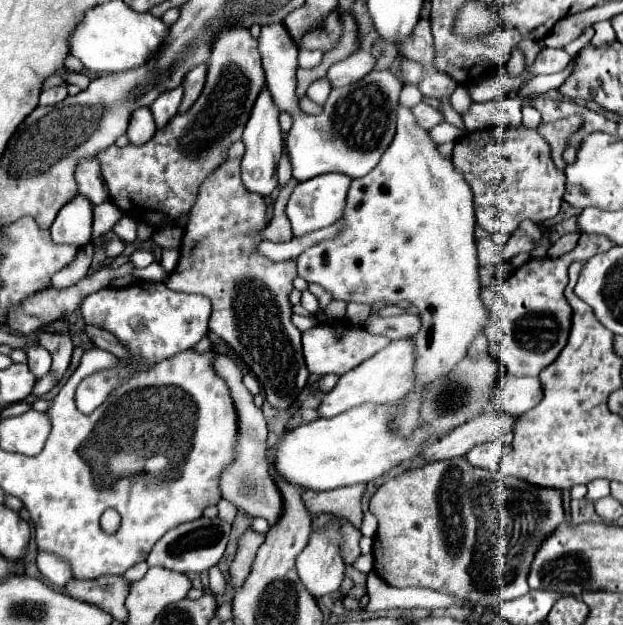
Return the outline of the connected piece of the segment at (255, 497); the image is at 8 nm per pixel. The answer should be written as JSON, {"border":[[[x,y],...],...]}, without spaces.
{"border":[[[217,354],[215,370],[219,376],[227,380],[227,386],[233,394],[235,408],[239,414],[239,444],[237,444],[237,458],[235,462],[221,474],[221,492],[223,498],[231,500],[237,508],[245,510],[249,516],[261,516],[269,522],[269,526],[275,526],[283,514],[283,496],[273,482],[269,474],[269,460],[267,460],[267,422],[263,418],[261,408],[255,408],[253,396],[243,386],[241,370],[235,366],[235,362],[223,354]]]}

